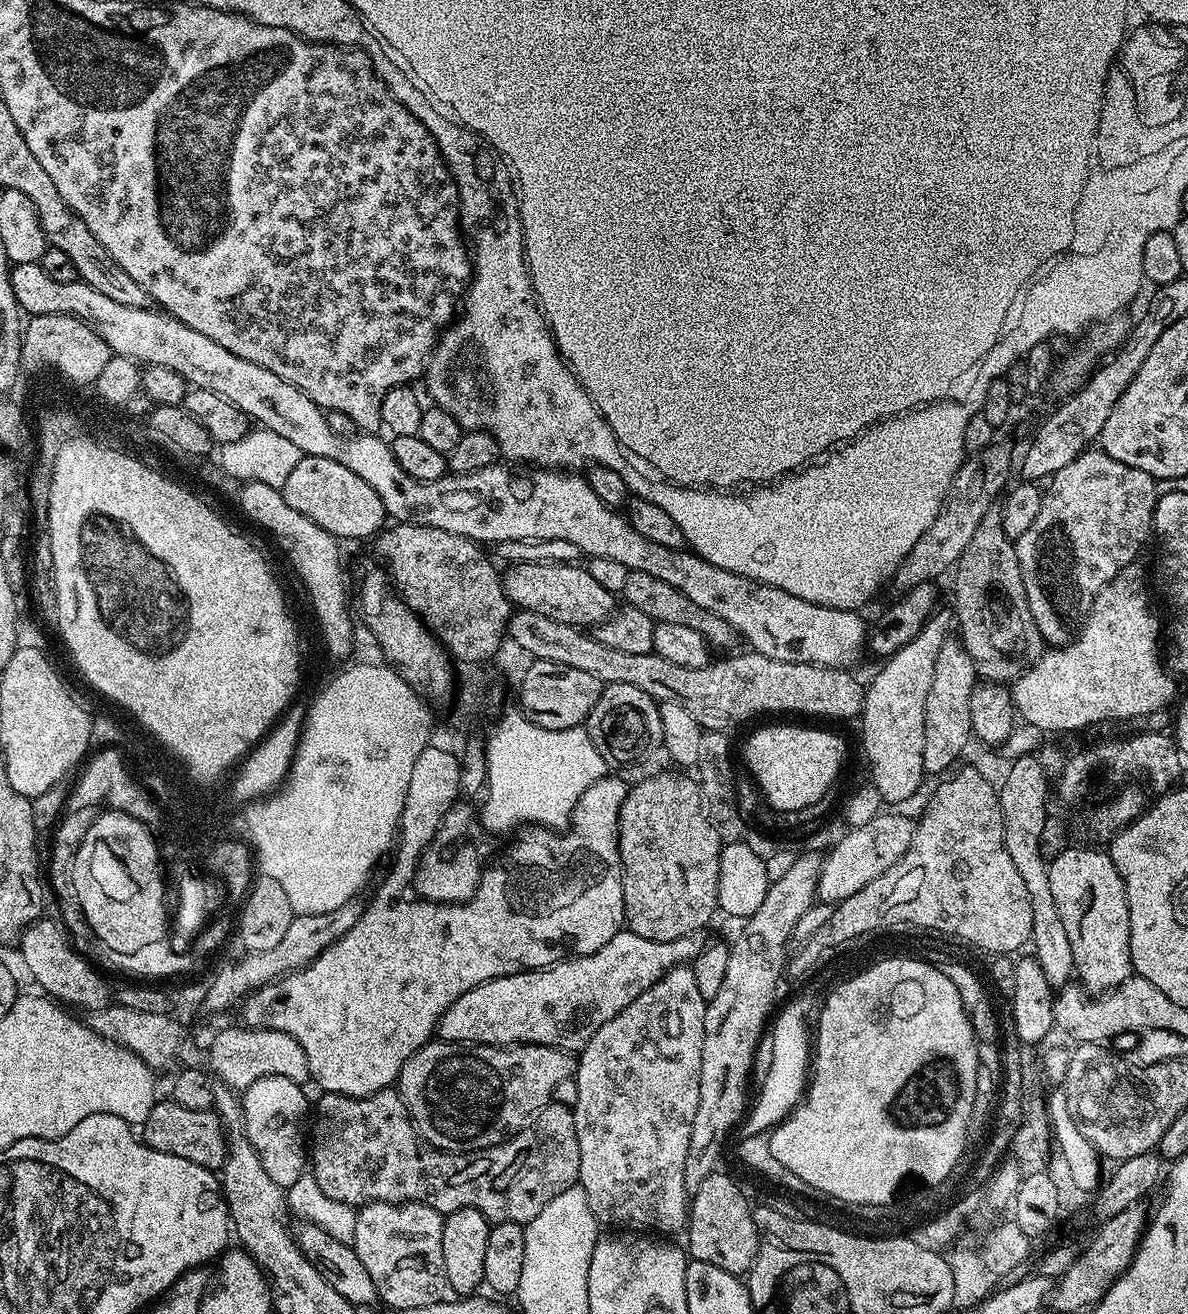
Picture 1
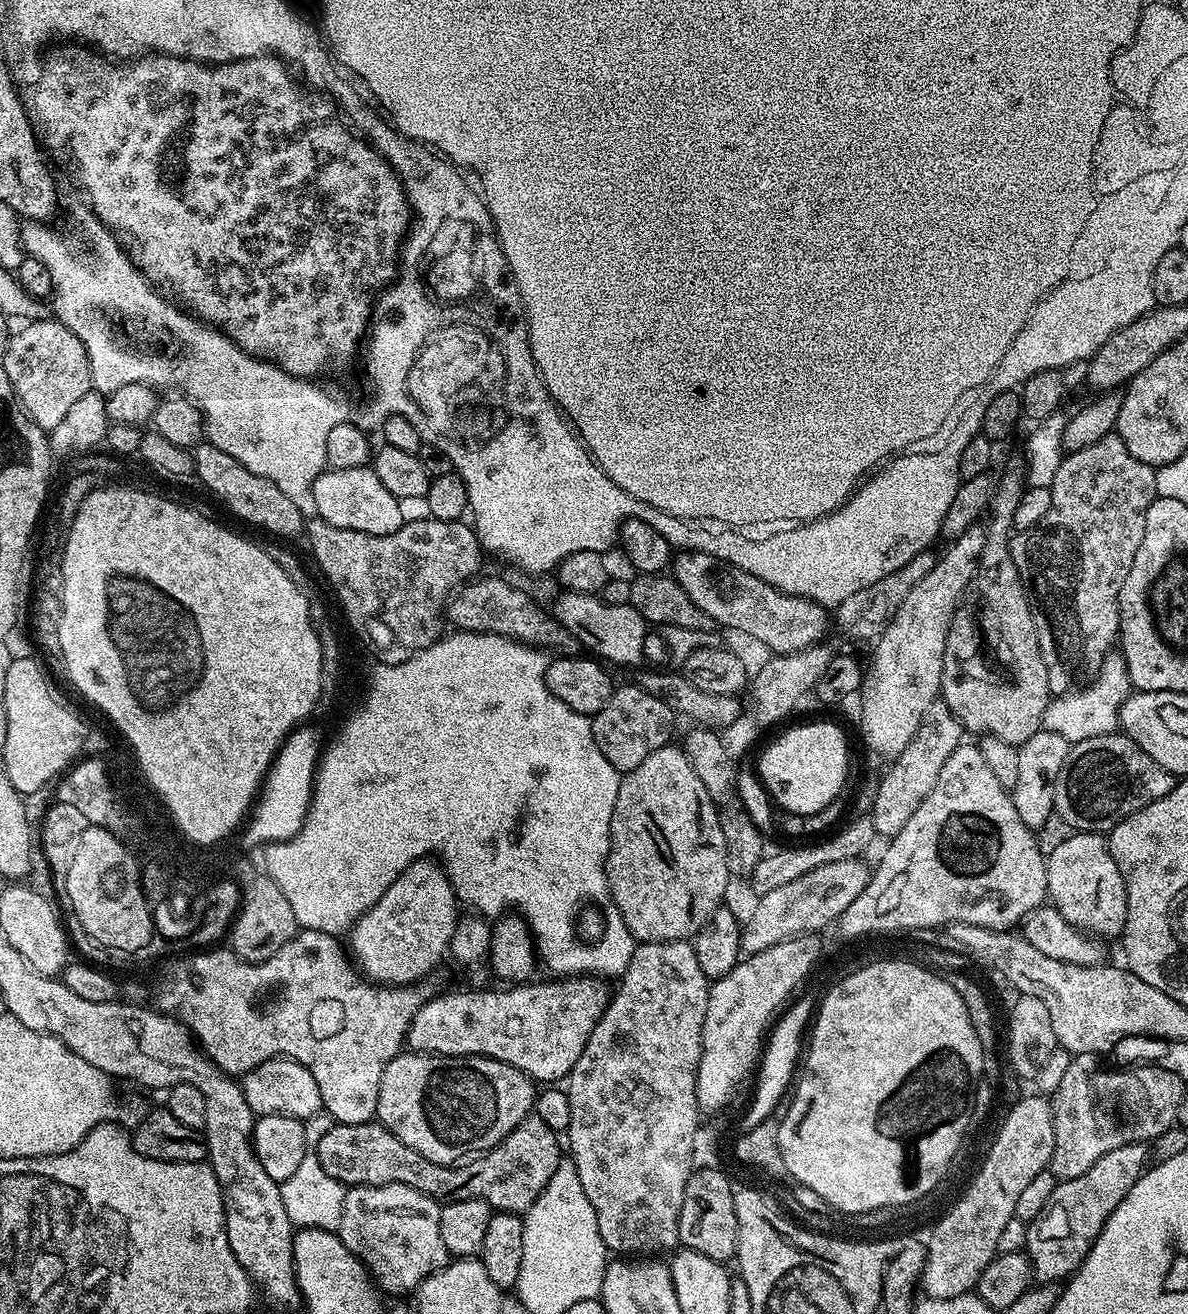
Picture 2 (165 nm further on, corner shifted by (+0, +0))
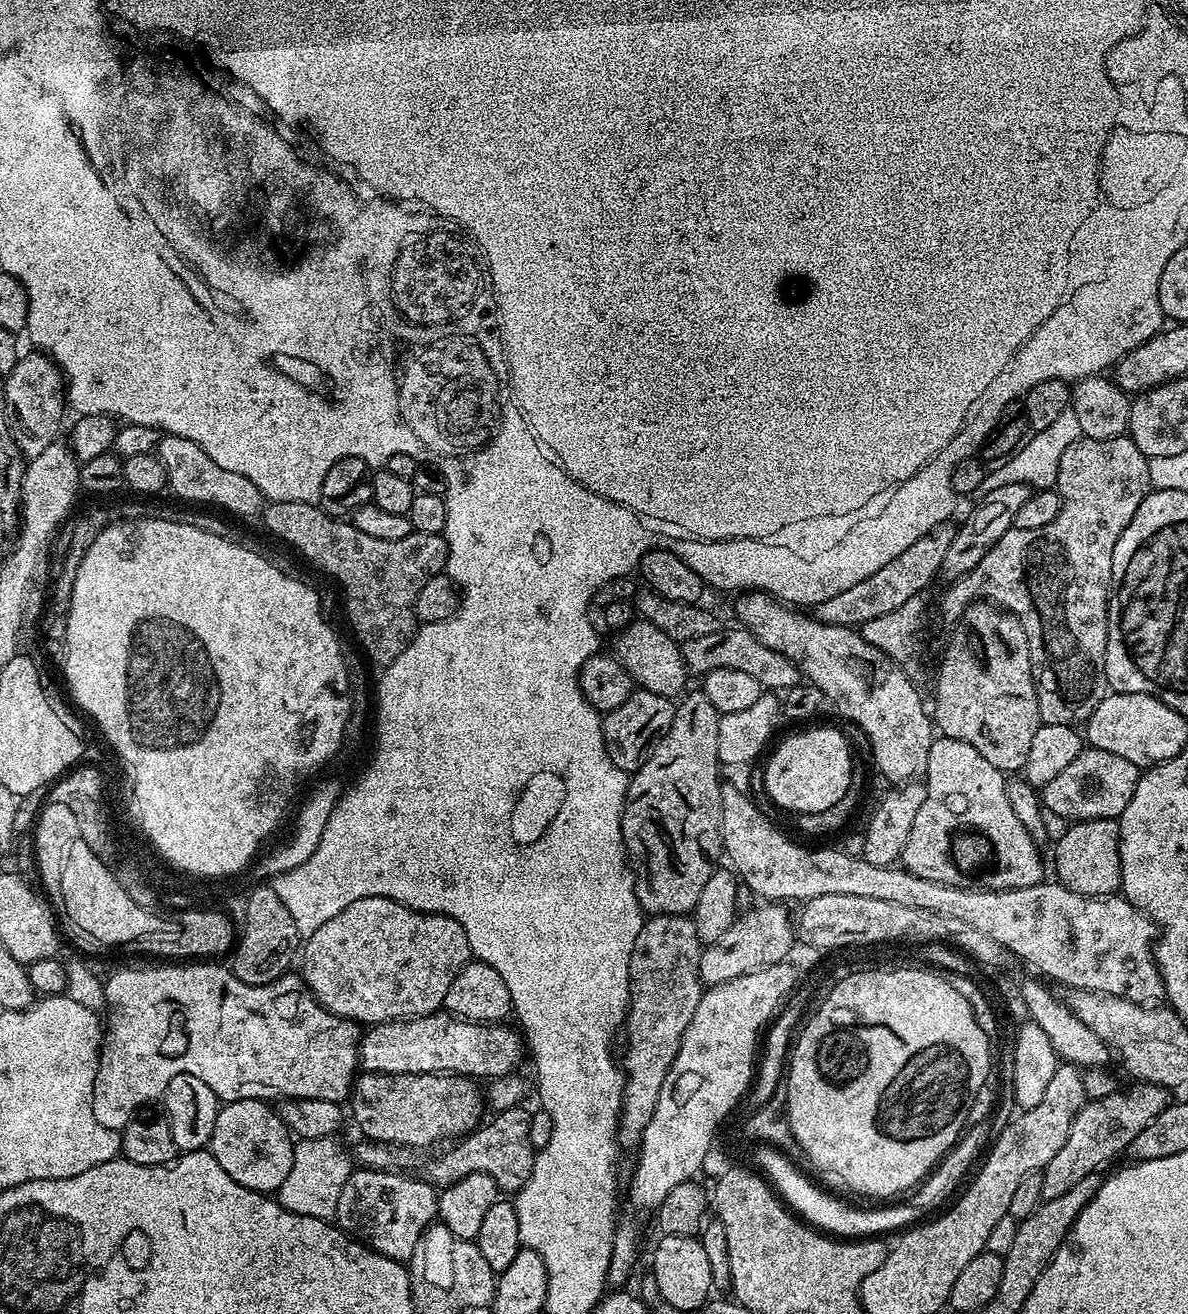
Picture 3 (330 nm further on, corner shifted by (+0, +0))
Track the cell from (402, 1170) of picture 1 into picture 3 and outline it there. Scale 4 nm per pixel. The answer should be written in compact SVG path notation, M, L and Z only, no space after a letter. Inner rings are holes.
M517 1106L507 1108L505 1112L495 1113L491 1118L492 1121L481 1123L472 1129L467 1136L463 1137L459 1142L453 1143L449 1152L442 1156L436 1156L422 1172L423 1179L427 1180L433 1188L439 1190L449 1188L454 1182L458 1182L458 1178L466 1178L466 1174L490 1174L490 1178L494 1178L494 1182L500 1187L501 1193L515 1194L519 1192L522 1186L526 1186L526 1182L532 1173L532 1167L536 1161L536 1152L530 1142L530 1120L529 1113L523 1112L523 1107Z

